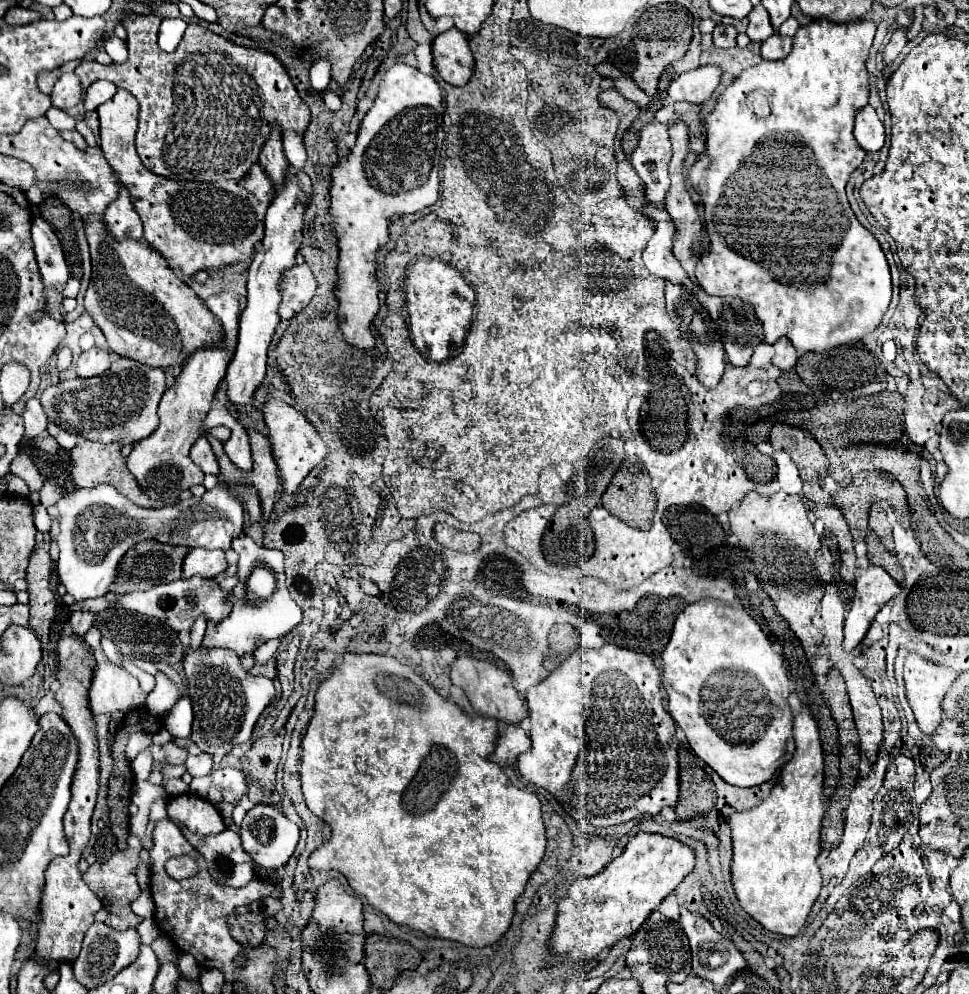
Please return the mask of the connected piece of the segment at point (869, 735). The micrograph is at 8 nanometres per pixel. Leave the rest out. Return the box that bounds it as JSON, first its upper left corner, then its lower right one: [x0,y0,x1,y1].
[833,660,883,762]

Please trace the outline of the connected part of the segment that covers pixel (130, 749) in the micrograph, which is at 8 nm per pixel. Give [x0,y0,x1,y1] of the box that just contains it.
[125,732,151,760]

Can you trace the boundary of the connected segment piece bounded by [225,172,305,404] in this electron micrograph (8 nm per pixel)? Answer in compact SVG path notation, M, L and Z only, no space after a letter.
M293 172L287 174L287 182L283 190L273 198L267 216L265 216L265 238L247 268L247 308L239 318L239 336L237 336L237 354L227 366L225 382L227 382L227 398L233 404L249 404L255 390L265 378L265 362L267 362L267 348L271 336L279 324L279 274L295 264L295 254L301 246L301 228L303 228L303 212L305 206L297 202L303 196L301 188L297 186Z

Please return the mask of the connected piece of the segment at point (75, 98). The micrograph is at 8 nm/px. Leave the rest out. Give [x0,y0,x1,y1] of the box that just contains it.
[51,72,81,110]

